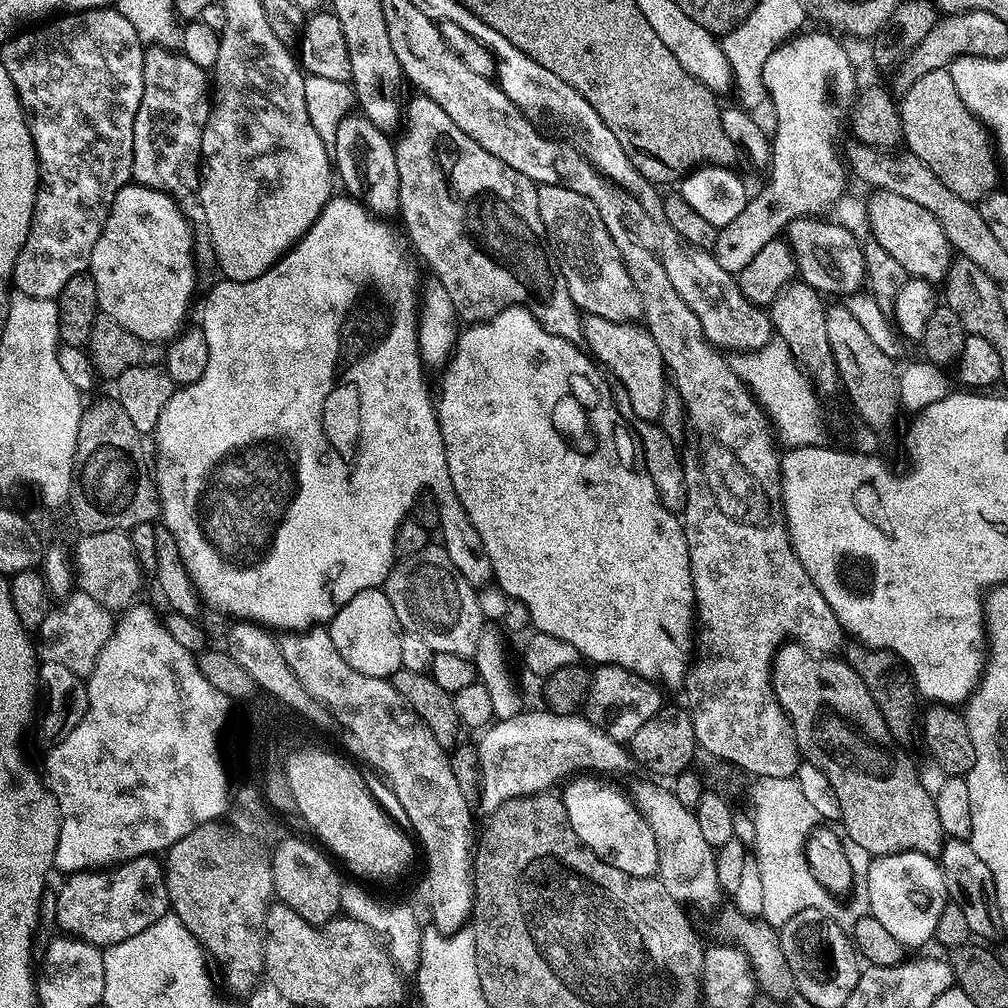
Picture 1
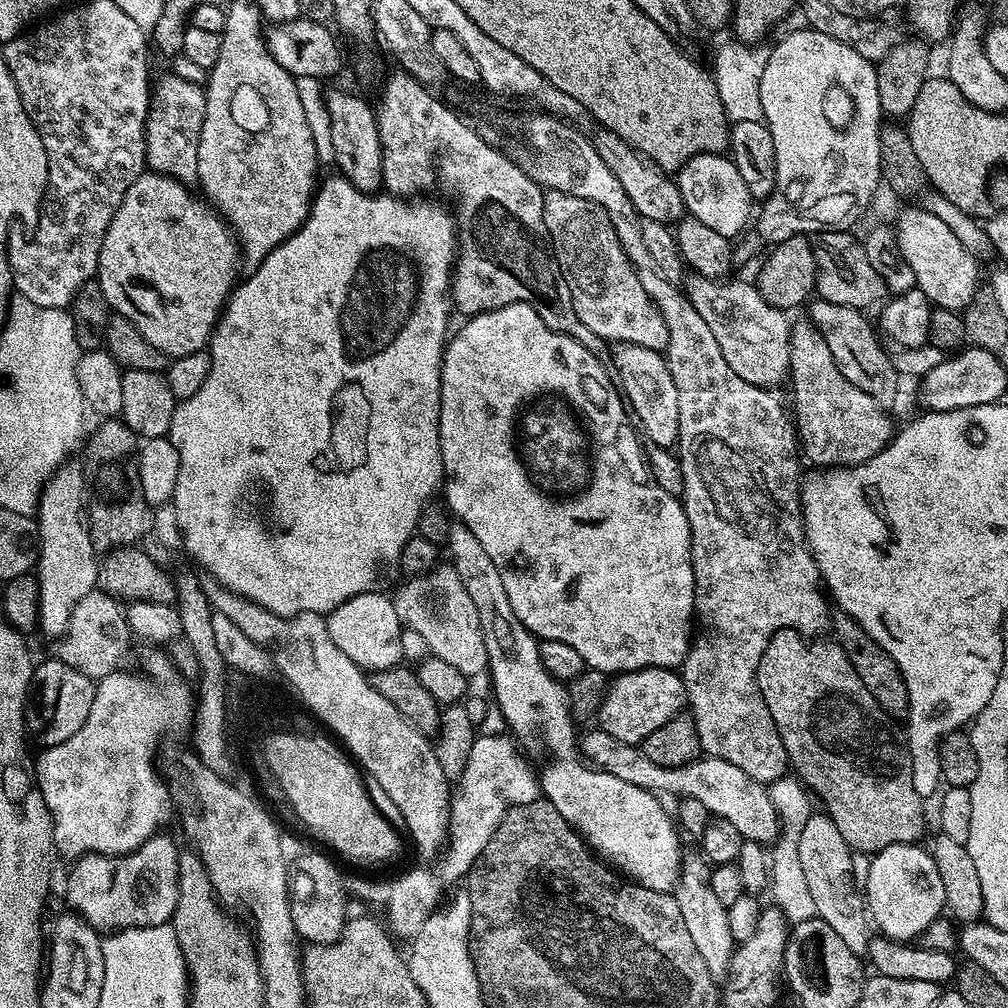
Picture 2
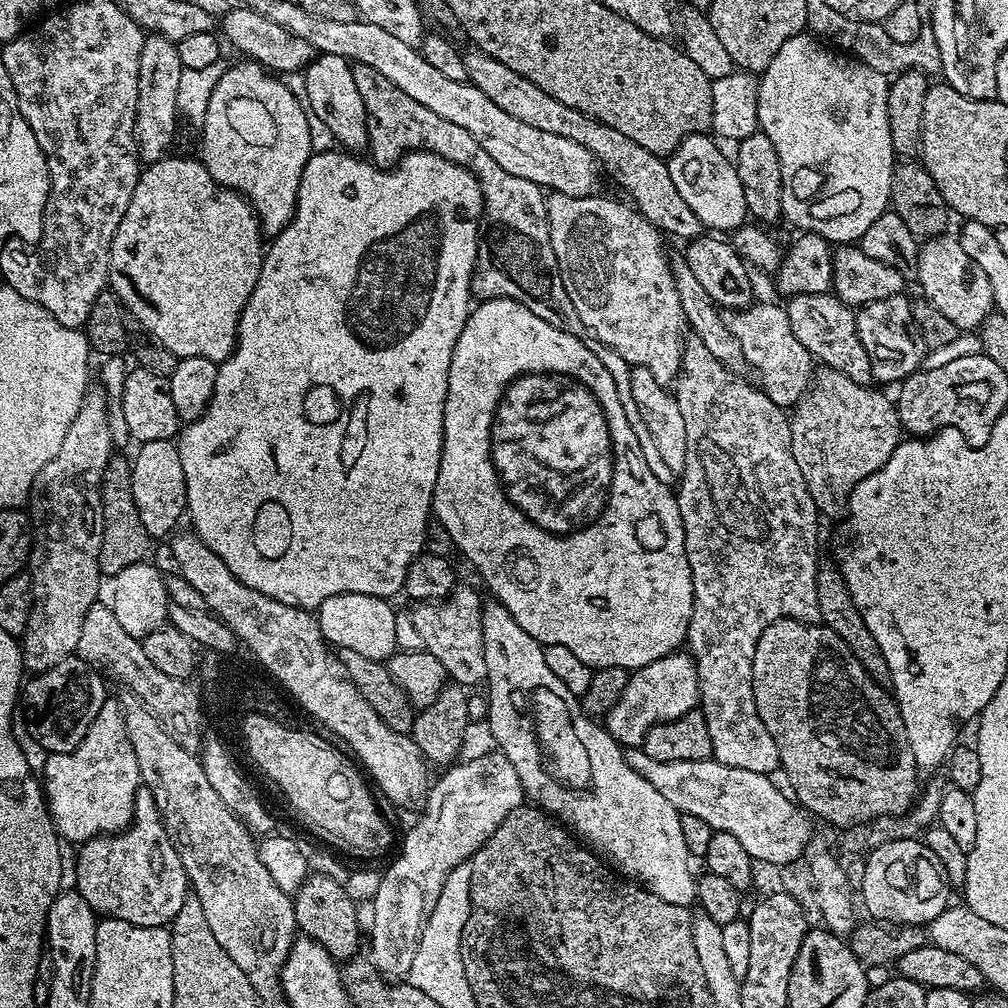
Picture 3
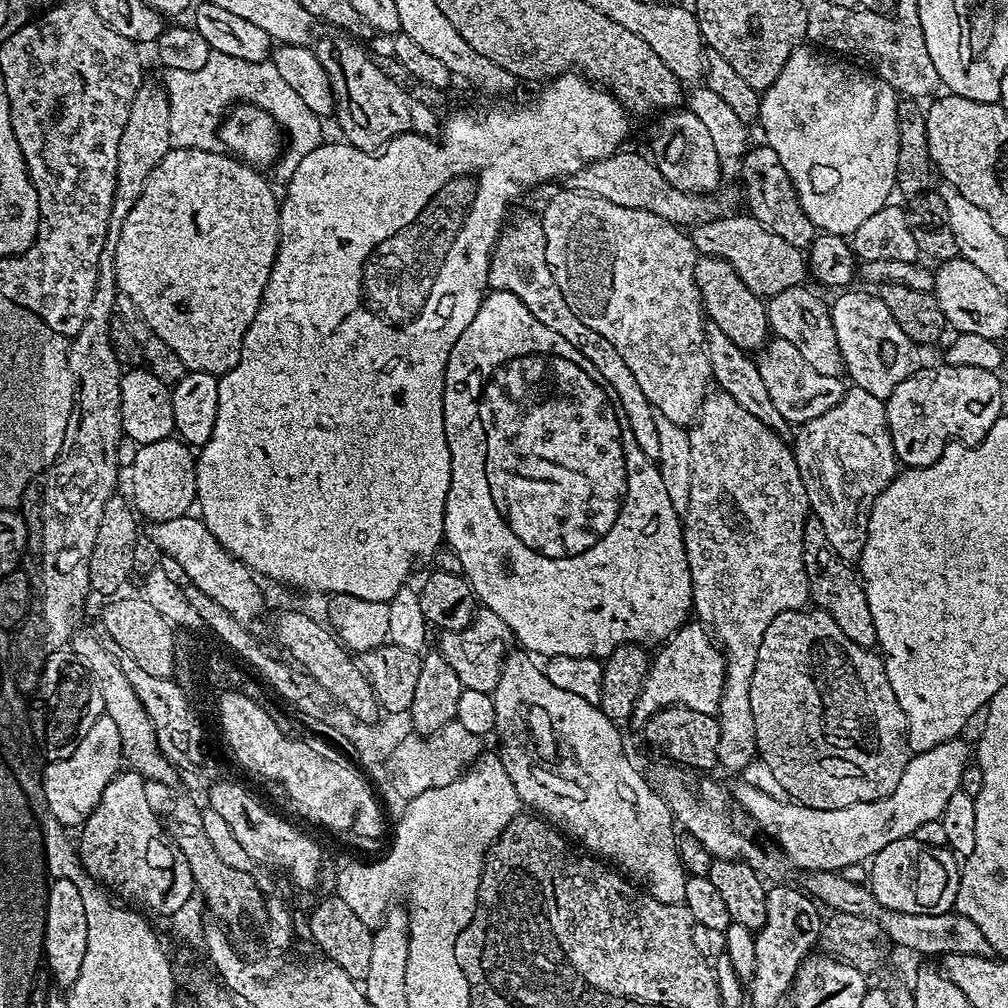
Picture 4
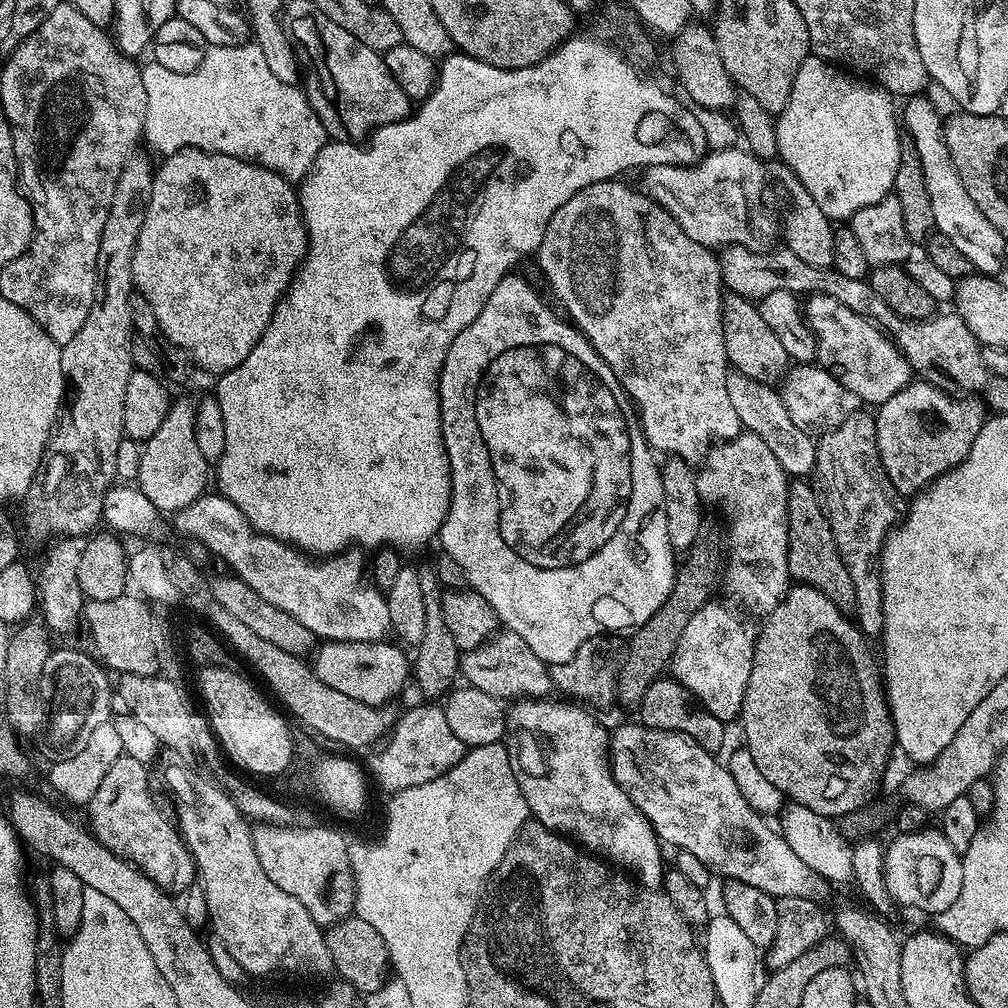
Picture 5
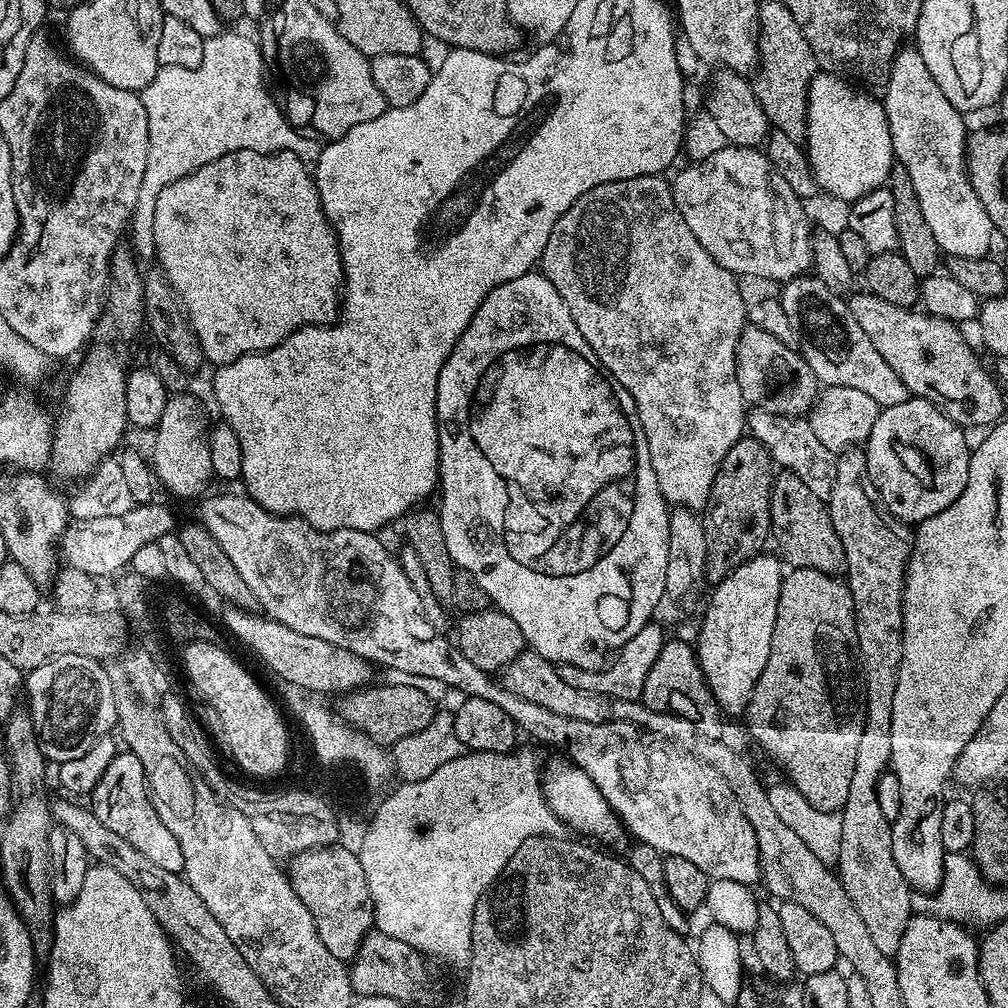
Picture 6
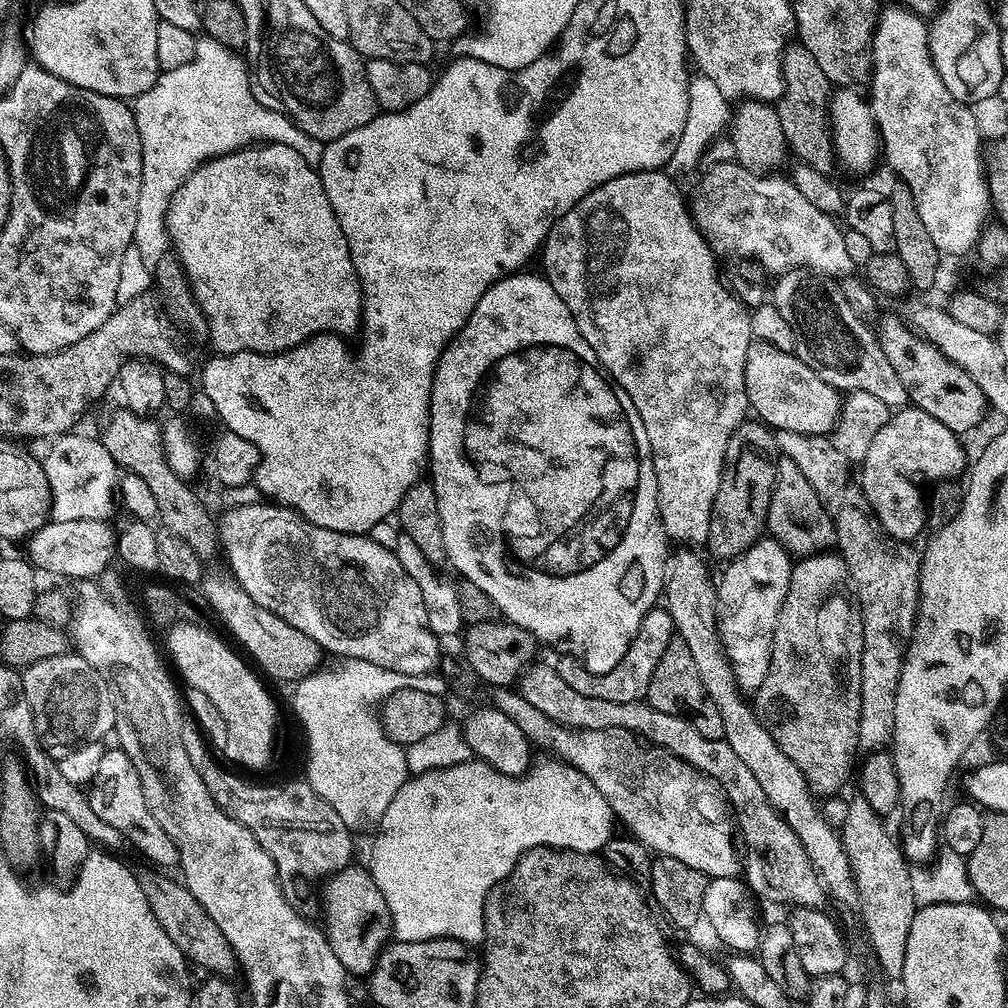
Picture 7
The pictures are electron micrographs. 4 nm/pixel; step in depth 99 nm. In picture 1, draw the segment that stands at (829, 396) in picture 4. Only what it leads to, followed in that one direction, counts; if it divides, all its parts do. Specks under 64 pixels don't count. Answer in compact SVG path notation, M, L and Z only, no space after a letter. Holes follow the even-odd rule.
M665 227L658 244L658 255L662 266L666 266L666 274L674 285L674 290L678 290L678 294L682 294L682 302L686 302L690 310L694 310L698 322L702 322L705 338L712 345L721 350L734 348L732 350L738 354L769 345L768 338L774 334L769 313L744 297L737 277L722 270L711 251L695 248L675 230Z

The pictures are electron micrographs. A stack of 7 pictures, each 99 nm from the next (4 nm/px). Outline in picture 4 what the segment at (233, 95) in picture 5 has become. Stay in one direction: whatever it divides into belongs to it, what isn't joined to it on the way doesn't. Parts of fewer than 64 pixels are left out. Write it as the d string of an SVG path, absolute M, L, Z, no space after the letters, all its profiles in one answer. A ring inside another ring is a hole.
M212 52L206 66L199 70L187 72L170 68L163 74L162 87L170 102L170 138L173 148L215 149L222 114L227 113L237 102L253 104L256 108L269 112L286 137L280 159L274 165L280 182L287 182L294 170L298 170L298 162L302 162L310 150L318 147L316 136L325 139L324 128L316 132L316 127L322 124L321 117L315 116L310 106L298 98L298 90L293 90L268 60L242 62L242 58L230 58L230 54Z

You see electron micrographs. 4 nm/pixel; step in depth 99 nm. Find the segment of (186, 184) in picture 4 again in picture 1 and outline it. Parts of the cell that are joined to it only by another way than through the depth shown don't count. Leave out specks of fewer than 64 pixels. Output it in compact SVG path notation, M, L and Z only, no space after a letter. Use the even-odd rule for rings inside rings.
M130 182L125 188L118 190L118 194L112 199L112 206L108 210L108 217L104 223L102 234L98 238L98 242L94 242L94 250L88 263L88 272L98 290L99 311L118 326L133 332L139 340L149 342L167 342L171 340L185 323L185 321L183 322L184 315L187 314L188 303L192 300L192 290L196 284L196 274L192 266L192 260L194 261L194 240L193 237L190 238L190 228L185 218L180 214L179 208L181 207L177 204L177 201L173 200L168 193Z

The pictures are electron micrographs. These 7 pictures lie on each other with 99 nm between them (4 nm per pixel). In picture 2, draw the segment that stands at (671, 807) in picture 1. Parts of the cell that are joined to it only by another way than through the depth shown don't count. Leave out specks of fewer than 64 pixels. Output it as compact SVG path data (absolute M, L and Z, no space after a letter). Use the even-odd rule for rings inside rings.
M703 857L685 859L681 865L679 882L672 895L678 902L686 930L689 931L698 954L701 954L703 961L706 962L711 977L717 982L722 982L728 977L729 963L732 960L736 943L729 926L728 910L718 902L718 898L710 890L709 871L709 865Z

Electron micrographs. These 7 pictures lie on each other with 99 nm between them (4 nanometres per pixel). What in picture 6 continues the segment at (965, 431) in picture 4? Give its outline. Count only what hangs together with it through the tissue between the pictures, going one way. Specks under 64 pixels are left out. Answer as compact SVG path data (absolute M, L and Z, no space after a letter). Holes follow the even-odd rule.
M910 398L906 402L898 402L898 406L881 408L878 422L874 422L874 430L870 430L863 454L868 467L867 483L883 511L902 524L919 526L926 518L946 510L946 506L954 503L962 490L966 490L972 457L970 443L964 436L967 436L965 429L935 408L929 400Z

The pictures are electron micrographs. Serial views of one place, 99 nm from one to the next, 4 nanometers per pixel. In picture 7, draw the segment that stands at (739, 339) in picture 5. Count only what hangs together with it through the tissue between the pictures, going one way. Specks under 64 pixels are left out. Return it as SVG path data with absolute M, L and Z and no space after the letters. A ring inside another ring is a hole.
M753 343L746 354L746 394L755 419L776 432L827 437L840 423L842 396L837 388L818 378L792 352L782 352L769 344Z

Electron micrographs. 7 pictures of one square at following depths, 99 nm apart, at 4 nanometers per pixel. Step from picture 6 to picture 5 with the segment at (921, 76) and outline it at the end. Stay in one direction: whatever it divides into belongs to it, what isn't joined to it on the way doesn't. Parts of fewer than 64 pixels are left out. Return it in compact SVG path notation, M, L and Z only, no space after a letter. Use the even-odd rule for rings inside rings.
M912 98L905 103L908 105L902 108L902 124L914 142L918 162L922 162L922 174L926 174L926 191L930 193L930 210L934 210L935 231L950 238L950 242L954 242L954 246L958 246L958 250L970 258L977 273L996 276L1004 268L1006 238L994 227L990 218L986 218L986 214L974 206L974 198L966 194L966 186L962 186L962 178L944 141L942 115L930 101L920 99L924 98Z

